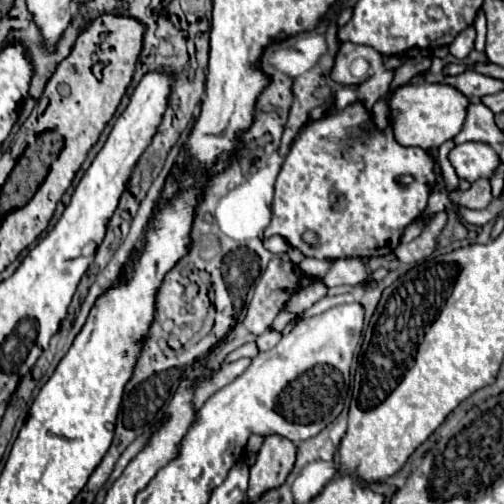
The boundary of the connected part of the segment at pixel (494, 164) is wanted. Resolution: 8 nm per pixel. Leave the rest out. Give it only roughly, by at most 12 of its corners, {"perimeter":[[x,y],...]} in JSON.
{"perimeter":[[455,145],[449,159],[469,183],[491,179],[501,157],[491,145]]}

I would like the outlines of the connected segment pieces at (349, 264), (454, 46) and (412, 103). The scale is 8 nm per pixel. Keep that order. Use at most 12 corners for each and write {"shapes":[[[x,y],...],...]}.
{"shapes":[[[359,257],[333,261],[327,287],[357,285],[367,277]],[[463,29],[449,45],[451,55],[465,59],[473,49],[475,29]],[[433,81],[393,93],[401,145],[437,149],[453,139],[469,99]]]}

